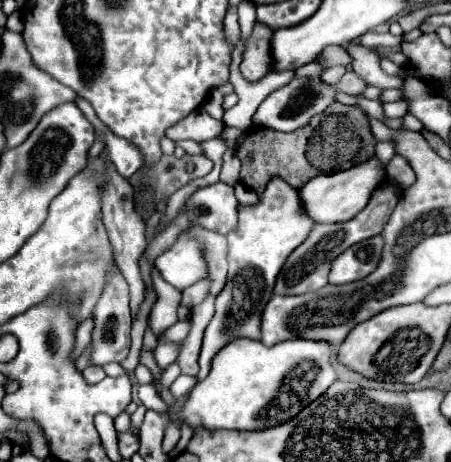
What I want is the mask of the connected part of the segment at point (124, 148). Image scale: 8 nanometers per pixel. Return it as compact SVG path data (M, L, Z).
M82 97L76 99L76 105L82 109L82 113L86 115L86 119L94 125L96 135L106 143L106 153L108 159L114 163L116 171L124 177L130 179L142 165L144 165L144 157L140 153L140 149L136 145L132 145L132 141L124 139L124 137L116 137L98 117L96 113L90 111L90 103L84 101Z

